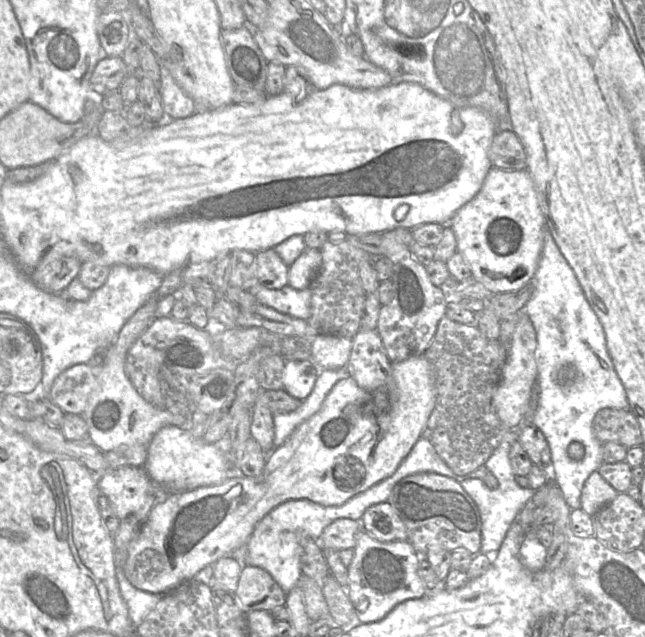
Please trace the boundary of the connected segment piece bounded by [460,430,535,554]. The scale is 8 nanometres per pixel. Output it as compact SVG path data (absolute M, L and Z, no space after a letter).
M508 430L500 445L494 450L484 467L498 480L497 489L489 489L482 479L467 479L460 485L476 503L481 518L481 550L487 554L498 551L511 524L517 519L523 507L532 500L535 491L531 488L522 488L515 481L515 474L509 459L511 445L518 441L518 430Z

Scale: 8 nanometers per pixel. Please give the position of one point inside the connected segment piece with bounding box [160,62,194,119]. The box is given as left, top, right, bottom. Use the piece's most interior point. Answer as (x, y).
(176, 102)

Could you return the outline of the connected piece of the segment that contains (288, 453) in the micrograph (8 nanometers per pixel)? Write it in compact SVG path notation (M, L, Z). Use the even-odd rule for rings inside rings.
M424 355L394 362L392 379L383 387L368 391L348 377L329 392L321 408L301 423L290 437L267 456L262 475L230 478L222 483L171 493L157 502L137 536L131 541L123 571L130 583L145 592L165 595L194 579L205 566L245 545L257 524L275 507L288 500L309 500L322 506L340 506L390 477L423 435L436 404L435 379Z

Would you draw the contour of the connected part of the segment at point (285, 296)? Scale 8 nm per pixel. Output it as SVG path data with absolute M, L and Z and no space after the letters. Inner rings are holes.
M257 281L247 291L259 303L269 306L280 313L303 320L308 320L310 317L312 294L310 288L297 290L288 285L280 289L271 289Z

